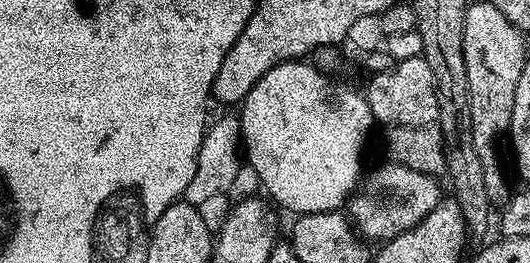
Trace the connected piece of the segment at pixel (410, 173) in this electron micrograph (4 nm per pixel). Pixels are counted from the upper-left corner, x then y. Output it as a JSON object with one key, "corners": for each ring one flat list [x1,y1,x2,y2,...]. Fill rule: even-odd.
{"corners":[[388,165,381,166,370,174,368,171,360,179,347,203,351,221,361,237,374,243,377,241,377,244,384,244,390,238,414,230,443,201,441,186,437,183,440,181,434,175,415,172,406,166]]}

